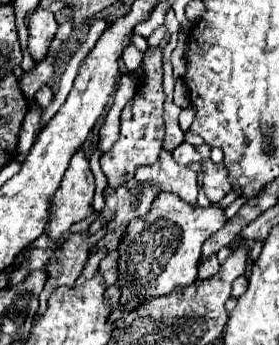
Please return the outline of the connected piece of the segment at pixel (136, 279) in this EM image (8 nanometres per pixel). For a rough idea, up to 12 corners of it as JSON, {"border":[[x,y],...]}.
{"border":[[161,192],[129,222],[121,304],[197,280],[223,208]]}

